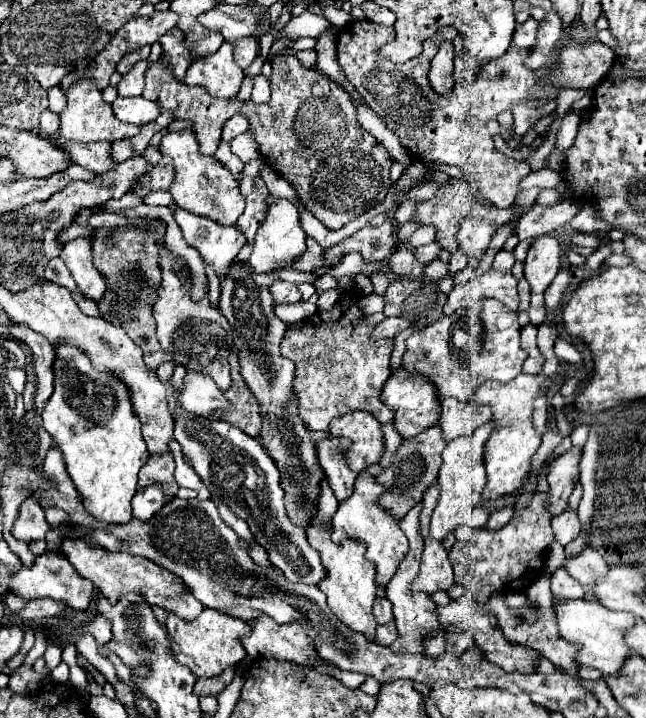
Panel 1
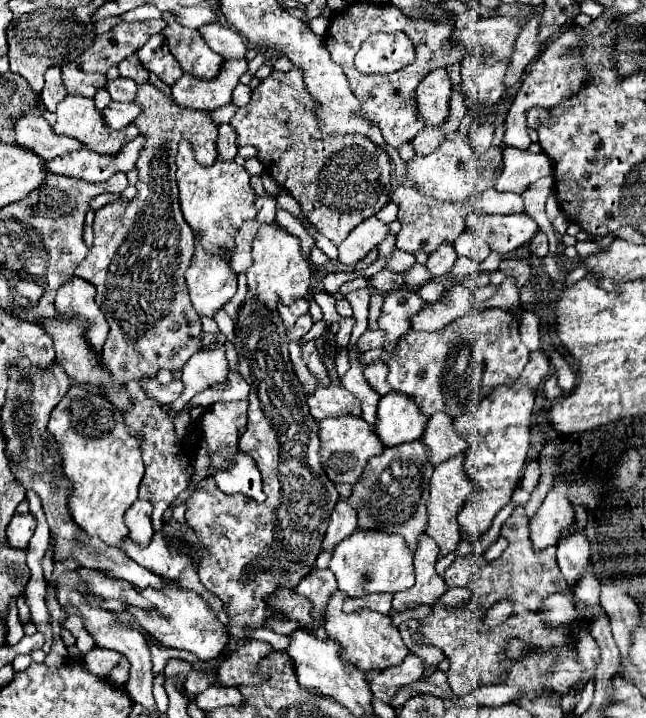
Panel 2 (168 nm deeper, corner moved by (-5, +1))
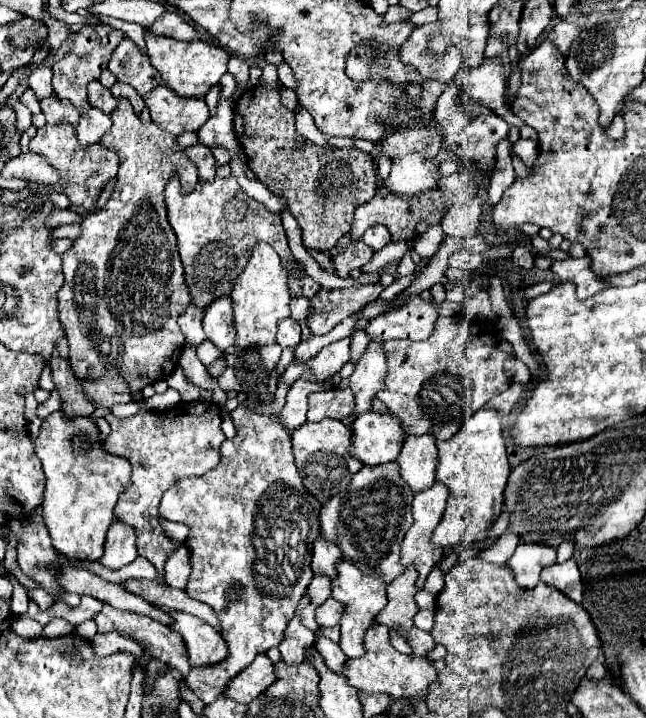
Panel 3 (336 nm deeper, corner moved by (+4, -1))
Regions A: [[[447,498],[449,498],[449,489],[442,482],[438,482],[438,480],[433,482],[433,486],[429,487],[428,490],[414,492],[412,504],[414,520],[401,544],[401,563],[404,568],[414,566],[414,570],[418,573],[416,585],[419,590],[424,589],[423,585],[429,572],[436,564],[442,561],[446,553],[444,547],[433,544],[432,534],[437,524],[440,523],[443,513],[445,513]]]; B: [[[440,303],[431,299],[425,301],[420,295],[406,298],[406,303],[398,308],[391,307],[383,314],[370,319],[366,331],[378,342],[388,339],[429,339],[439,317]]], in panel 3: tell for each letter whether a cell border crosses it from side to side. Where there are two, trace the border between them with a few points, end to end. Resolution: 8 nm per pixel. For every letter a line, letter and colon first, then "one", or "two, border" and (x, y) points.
A: one
B: one

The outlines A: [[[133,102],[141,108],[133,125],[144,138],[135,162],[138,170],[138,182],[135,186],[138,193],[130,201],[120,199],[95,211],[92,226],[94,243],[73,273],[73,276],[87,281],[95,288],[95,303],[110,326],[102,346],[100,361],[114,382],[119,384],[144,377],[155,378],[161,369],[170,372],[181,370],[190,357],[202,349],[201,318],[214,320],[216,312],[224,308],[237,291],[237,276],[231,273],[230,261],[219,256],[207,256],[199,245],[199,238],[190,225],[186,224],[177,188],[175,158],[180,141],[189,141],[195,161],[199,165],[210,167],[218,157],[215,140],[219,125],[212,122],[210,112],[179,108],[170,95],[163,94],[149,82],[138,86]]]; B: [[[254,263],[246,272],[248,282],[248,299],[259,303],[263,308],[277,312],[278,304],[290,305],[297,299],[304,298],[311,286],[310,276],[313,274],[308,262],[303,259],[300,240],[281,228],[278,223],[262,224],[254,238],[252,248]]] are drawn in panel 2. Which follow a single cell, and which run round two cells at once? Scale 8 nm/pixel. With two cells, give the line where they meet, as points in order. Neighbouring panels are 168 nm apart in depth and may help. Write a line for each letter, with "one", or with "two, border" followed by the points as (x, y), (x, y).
A: two, border (196, 237), (194, 254), (184, 271), (184, 277), (191, 306), (200, 318)
B: one

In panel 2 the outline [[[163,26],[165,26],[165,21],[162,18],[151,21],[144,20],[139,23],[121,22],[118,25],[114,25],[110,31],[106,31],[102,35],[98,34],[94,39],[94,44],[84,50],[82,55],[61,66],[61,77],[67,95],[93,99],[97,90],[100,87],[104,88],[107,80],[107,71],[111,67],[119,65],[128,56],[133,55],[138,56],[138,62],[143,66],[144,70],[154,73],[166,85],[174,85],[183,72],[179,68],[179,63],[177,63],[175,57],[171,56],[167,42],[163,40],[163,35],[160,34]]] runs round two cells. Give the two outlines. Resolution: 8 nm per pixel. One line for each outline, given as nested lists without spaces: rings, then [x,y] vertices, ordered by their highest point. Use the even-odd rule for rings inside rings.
[[[162,18],[151,21],[144,20],[139,23],[121,22],[118,23],[118,25],[114,25],[110,31],[106,31],[106,33],[102,33],[102,35],[98,34],[94,39],[94,44],[84,50],[82,55],[61,66],[61,77],[67,95],[93,99],[97,90],[100,89],[100,87],[104,88],[104,84],[106,84],[107,80],[107,71],[109,71],[111,67],[119,65],[119,63],[124,61],[128,56],[133,56],[139,46],[149,41],[149,37],[160,34],[160,30],[163,29],[163,26],[165,26],[165,21]]]
[[[161,34],[149,37],[149,41],[139,46],[134,55],[138,56],[138,62],[144,70],[154,73],[166,85],[174,85],[175,81],[183,74],[179,63],[174,56],[171,56],[167,42],[163,40]]]

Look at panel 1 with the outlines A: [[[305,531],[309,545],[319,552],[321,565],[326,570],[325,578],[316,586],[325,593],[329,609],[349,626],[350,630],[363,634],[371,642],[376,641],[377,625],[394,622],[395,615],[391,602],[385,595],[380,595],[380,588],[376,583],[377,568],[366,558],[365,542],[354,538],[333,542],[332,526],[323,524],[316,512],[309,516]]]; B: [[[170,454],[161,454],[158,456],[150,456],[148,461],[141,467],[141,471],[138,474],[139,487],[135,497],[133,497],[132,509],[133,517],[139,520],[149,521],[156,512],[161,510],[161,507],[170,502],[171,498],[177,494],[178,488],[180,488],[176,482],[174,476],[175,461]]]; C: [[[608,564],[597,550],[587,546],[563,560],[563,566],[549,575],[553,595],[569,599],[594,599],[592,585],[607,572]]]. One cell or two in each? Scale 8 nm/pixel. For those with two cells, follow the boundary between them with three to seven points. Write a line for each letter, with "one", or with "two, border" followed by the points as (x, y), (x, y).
A: two, border (379, 594), (372, 606), (372, 614), (377, 624)
B: two, border (139, 486), (153, 482), (159, 483), (171, 497)
C: two, border (561, 567), (581, 584), (584, 596)

